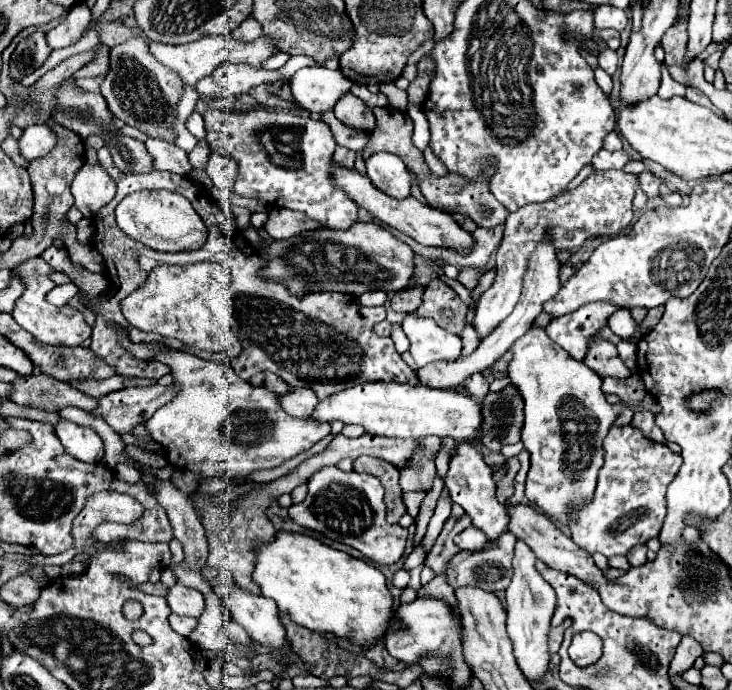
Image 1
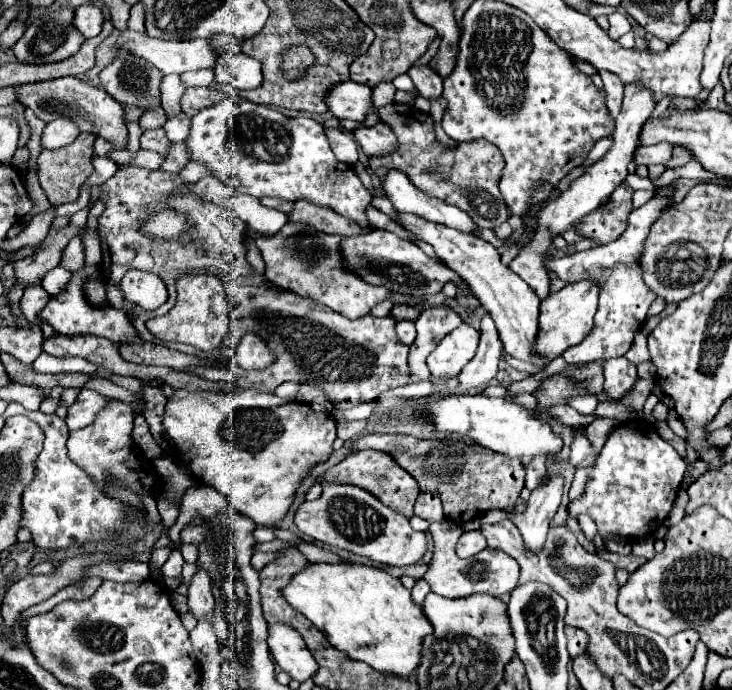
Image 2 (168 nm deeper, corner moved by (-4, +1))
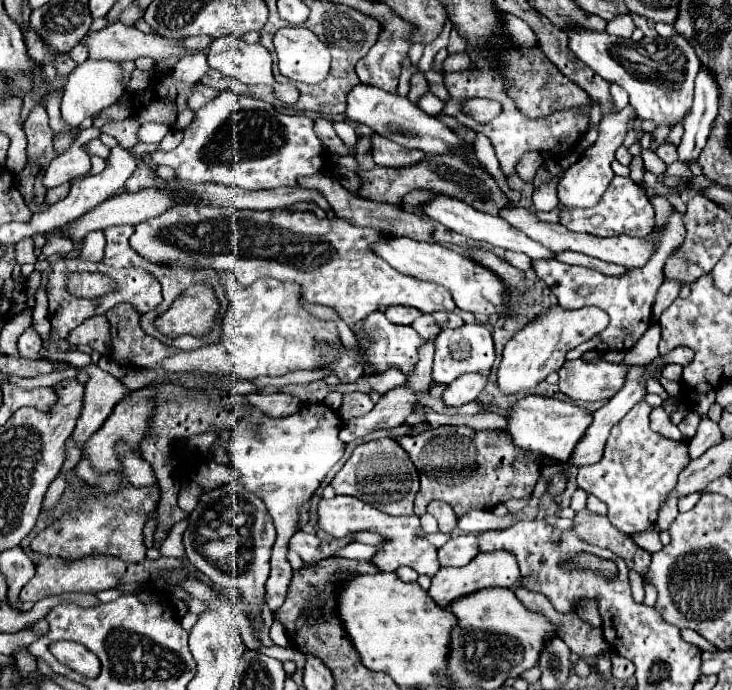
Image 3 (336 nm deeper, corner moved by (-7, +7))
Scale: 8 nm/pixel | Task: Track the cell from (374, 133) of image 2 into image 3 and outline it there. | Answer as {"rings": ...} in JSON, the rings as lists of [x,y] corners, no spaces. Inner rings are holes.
{"rings":[[[373,136],[373,160],[377,166],[387,168],[407,168],[413,164],[419,164],[423,160],[423,152],[403,148],[383,136]]]}

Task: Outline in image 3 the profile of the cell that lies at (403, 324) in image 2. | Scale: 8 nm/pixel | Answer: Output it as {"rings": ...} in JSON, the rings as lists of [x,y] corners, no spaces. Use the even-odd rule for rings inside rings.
{"rings":[[[423,314],[423,316],[415,320],[411,326],[413,326],[413,328],[419,332],[419,336],[423,336],[423,338],[435,338],[435,336],[441,332],[437,320],[435,320],[431,314]]]}

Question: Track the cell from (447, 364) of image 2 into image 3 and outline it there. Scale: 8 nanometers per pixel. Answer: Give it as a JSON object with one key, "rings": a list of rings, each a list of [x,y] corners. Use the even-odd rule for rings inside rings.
{"rings":[[[465,324],[461,328],[447,328],[435,338],[435,360],[433,360],[433,380],[439,384],[451,384],[451,380],[471,374],[471,372],[481,372],[483,376],[489,376],[491,366],[495,360],[495,350],[493,350],[493,338],[491,332],[485,326],[479,324]]]}

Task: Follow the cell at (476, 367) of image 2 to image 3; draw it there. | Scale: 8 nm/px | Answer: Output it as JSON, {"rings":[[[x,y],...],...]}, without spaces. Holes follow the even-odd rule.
{"rings":[[[479,374],[459,376],[455,382],[451,382],[445,388],[441,400],[443,400],[445,406],[463,406],[463,404],[469,404],[469,402],[479,398],[479,394],[483,392],[485,384],[487,384],[487,378],[479,376]]]}

